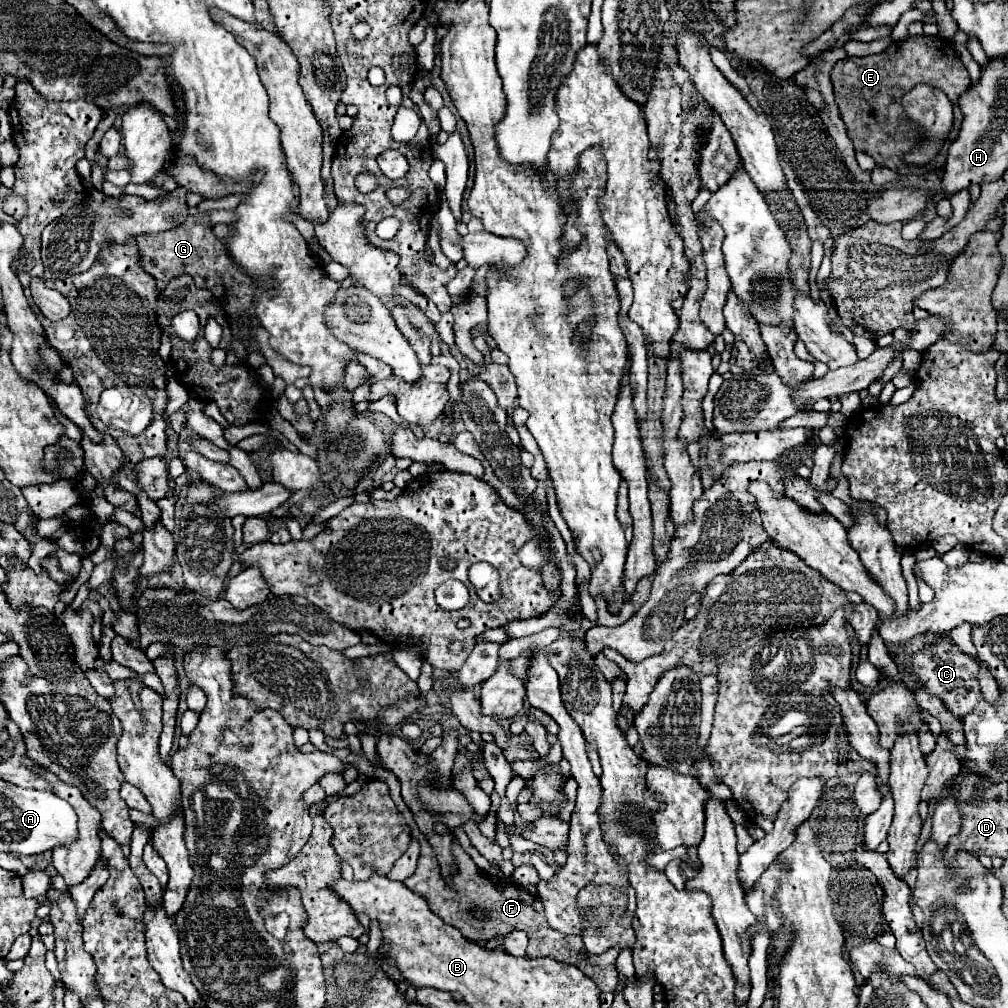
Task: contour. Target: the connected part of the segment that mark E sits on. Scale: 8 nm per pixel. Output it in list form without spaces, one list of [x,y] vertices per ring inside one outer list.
[[[908,37],[906,41],[892,43],[880,55],[868,57],[846,57],[838,61],[832,69],[832,85],[836,93],[836,103],[840,107],[842,119],[848,129],[848,137],[854,143],[856,151],[868,153],[876,165],[888,167],[902,175],[922,175],[946,165],[948,151],[940,151],[936,159],[923,166],[904,165],[904,153],[916,145],[916,129],[908,125],[908,117],[904,117],[904,109],[900,109],[900,101],[908,89],[926,83],[942,89],[954,105],[954,125],[948,135],[948,147],[958,137],[962,111],[958,107],[958,97],[970,87],[970,77],[960,61],[954,45],[944,41],[942,37]]]

